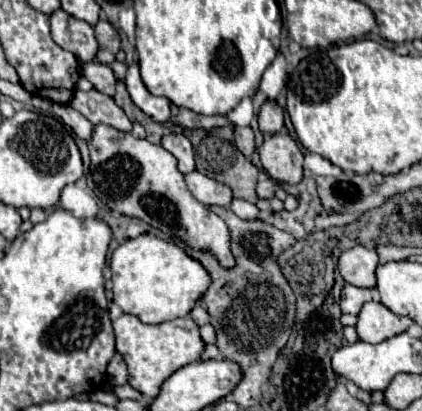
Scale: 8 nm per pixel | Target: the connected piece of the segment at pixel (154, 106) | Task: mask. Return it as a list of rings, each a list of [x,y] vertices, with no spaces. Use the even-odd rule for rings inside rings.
[[[132,63],[126,73],[126,89],[134,101],[150,119],[156,123],[166,123],[172,119],[172,103],[166,97],[154,97],[142,83],[138,63]]]

